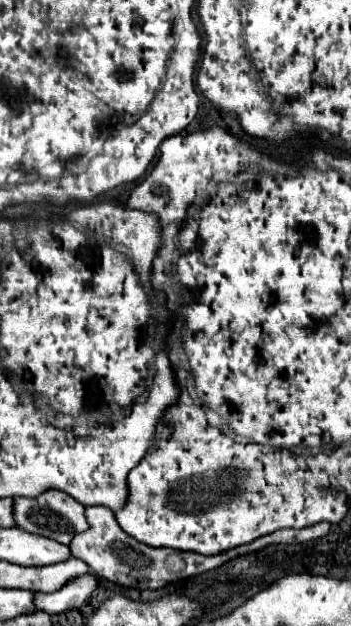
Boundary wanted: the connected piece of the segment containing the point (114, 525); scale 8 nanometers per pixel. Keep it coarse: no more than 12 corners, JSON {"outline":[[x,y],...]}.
{"outline":[[85,507],[71,555],[101,579],[159,589],[271,543],[305,543],[329,523],[279,529],[213,557],[155,549],[111,509]]}

